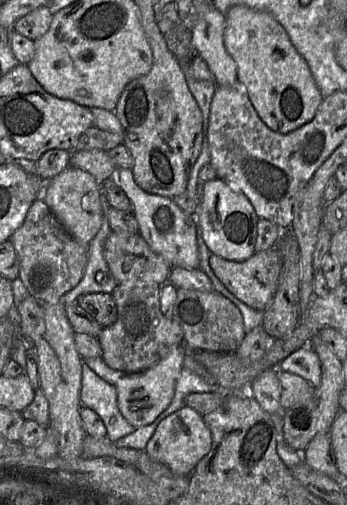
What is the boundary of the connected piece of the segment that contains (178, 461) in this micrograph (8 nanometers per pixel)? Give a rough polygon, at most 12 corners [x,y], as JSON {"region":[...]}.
{"region":[[183,406],[157,426],[144,451],[190,475],[210,451],[203,415]]}

